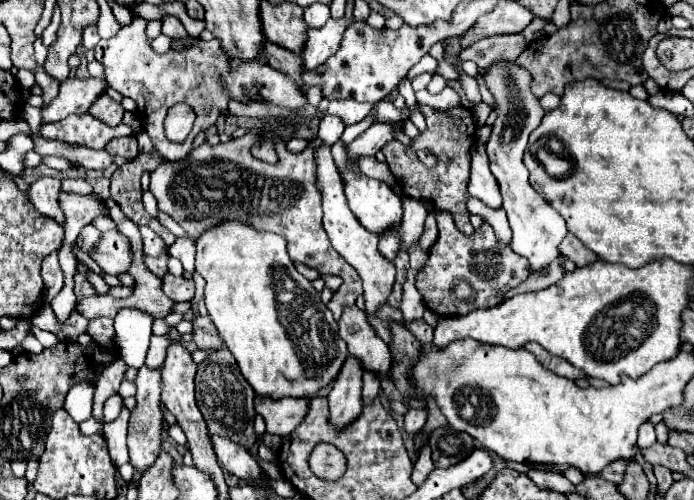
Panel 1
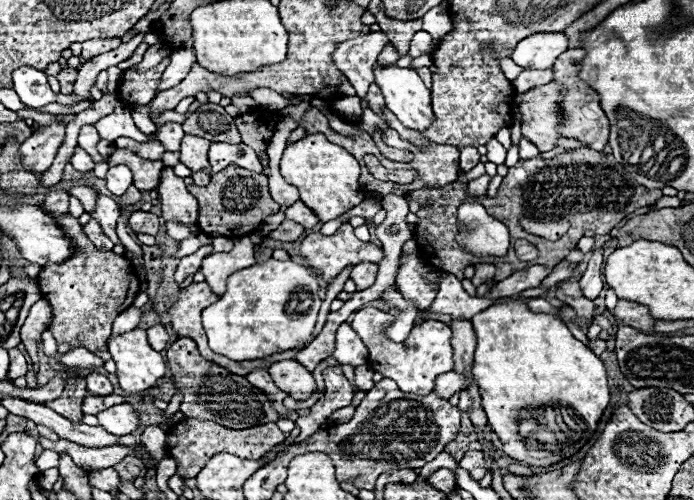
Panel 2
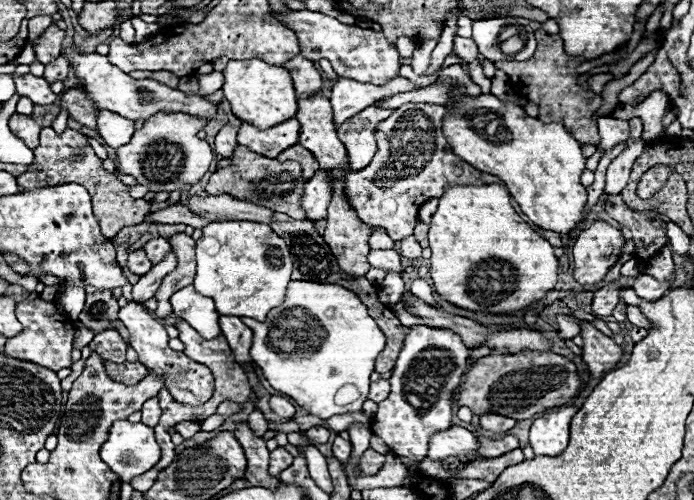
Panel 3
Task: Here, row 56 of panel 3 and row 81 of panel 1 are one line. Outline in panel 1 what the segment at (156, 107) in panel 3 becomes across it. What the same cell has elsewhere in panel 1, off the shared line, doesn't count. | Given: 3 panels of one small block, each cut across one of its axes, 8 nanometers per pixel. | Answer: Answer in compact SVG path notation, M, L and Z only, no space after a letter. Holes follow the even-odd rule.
M68 78L64 84L60 84L60 94L56 100L42 110L44 124L62 120L70 114L84 114L92 106L92 102L102 96L108 88L108 82L104 78Z

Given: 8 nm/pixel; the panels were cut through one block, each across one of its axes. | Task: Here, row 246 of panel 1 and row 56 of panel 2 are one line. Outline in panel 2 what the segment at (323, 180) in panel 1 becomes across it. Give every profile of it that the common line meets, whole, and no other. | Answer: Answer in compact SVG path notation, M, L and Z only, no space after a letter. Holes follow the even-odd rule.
M370 32L354 40L338 44L334 52L334 64L344 72L344 76L356 88L356 96L366 98L372 80L372 68L376 68L376 58L388 44L384 32Z

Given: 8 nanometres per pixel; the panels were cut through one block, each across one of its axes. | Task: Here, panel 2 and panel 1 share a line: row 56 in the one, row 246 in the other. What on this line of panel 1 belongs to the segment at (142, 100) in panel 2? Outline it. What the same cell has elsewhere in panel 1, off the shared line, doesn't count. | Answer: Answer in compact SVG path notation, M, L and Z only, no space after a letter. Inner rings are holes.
M140 152L134 162L120 164L110 178L110 196L112 200L116 200L126 218L130 218L138 225L150 226L164 240L167 247L170 247L175 242L175 235L146 214L142 206L142 188L140 188L142 172L144 170L152 172L152 168L156 168L156 164L162 162L164 158L158 152L152 154Z

